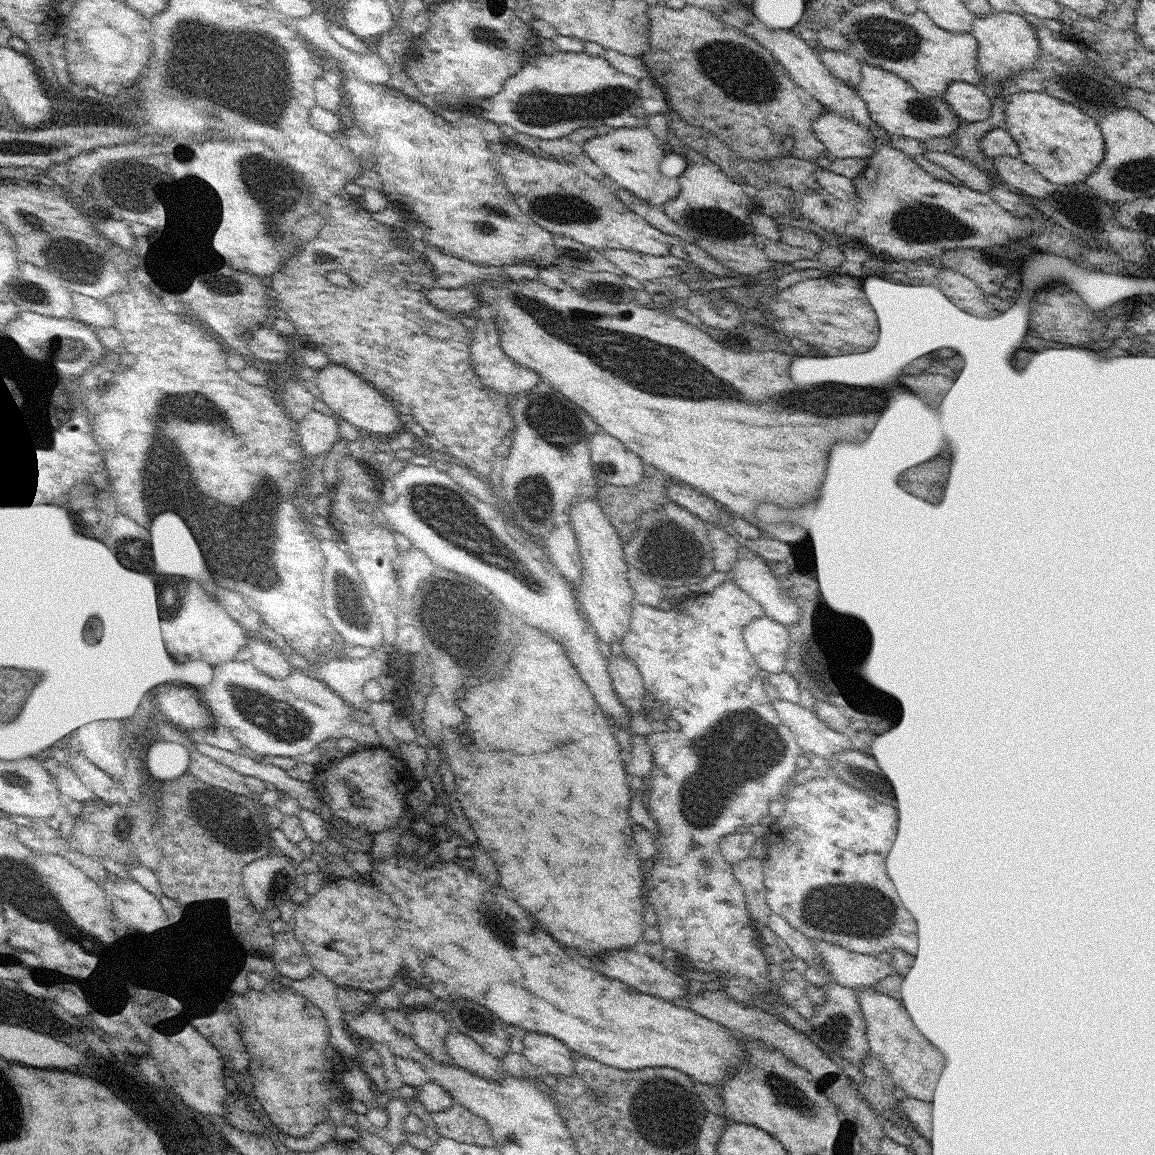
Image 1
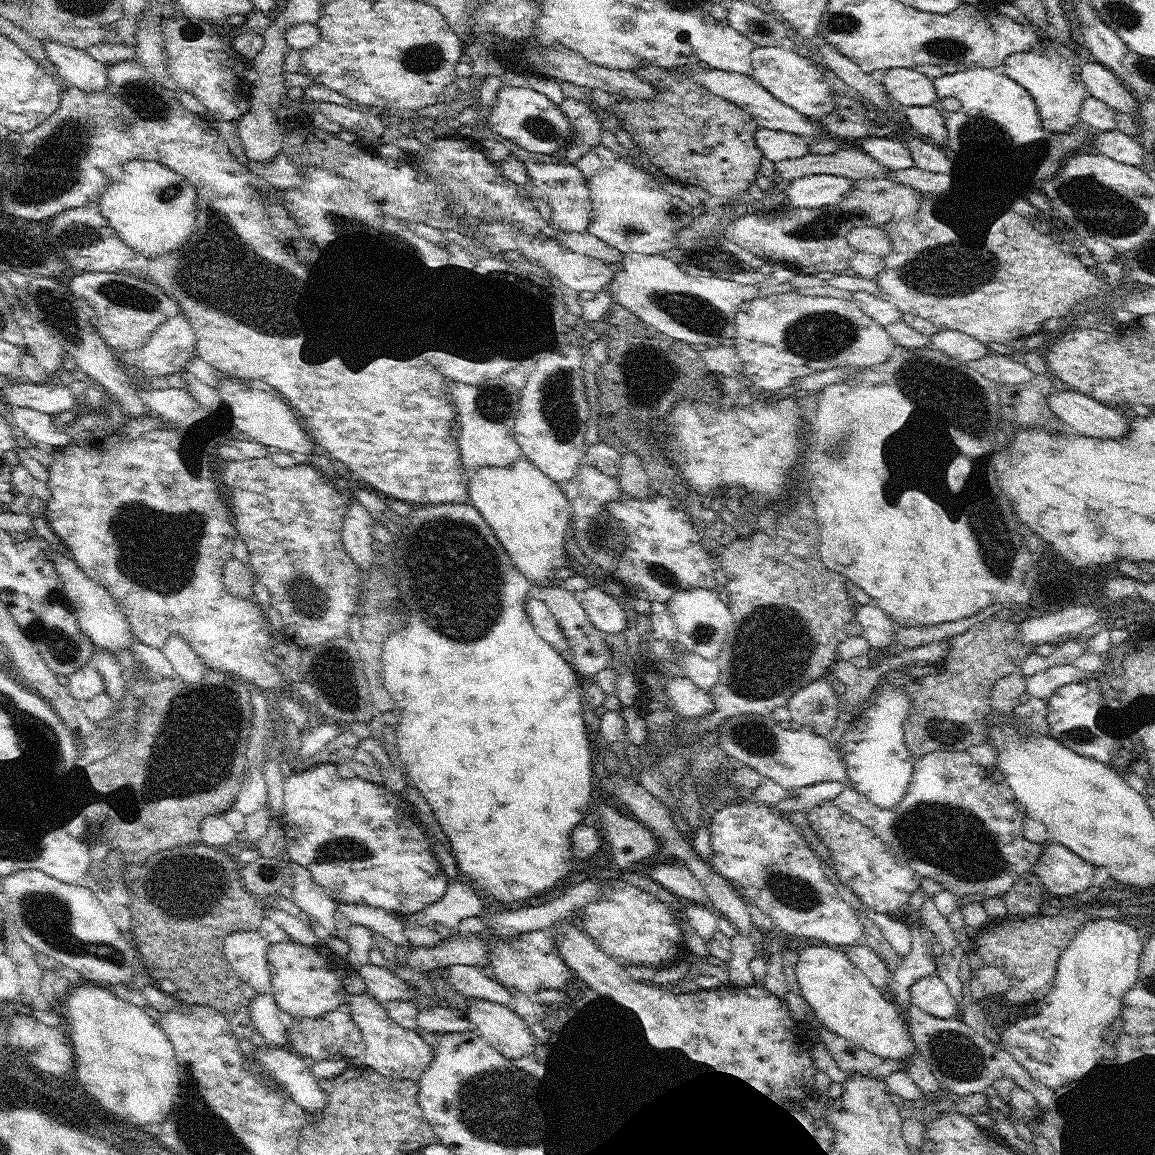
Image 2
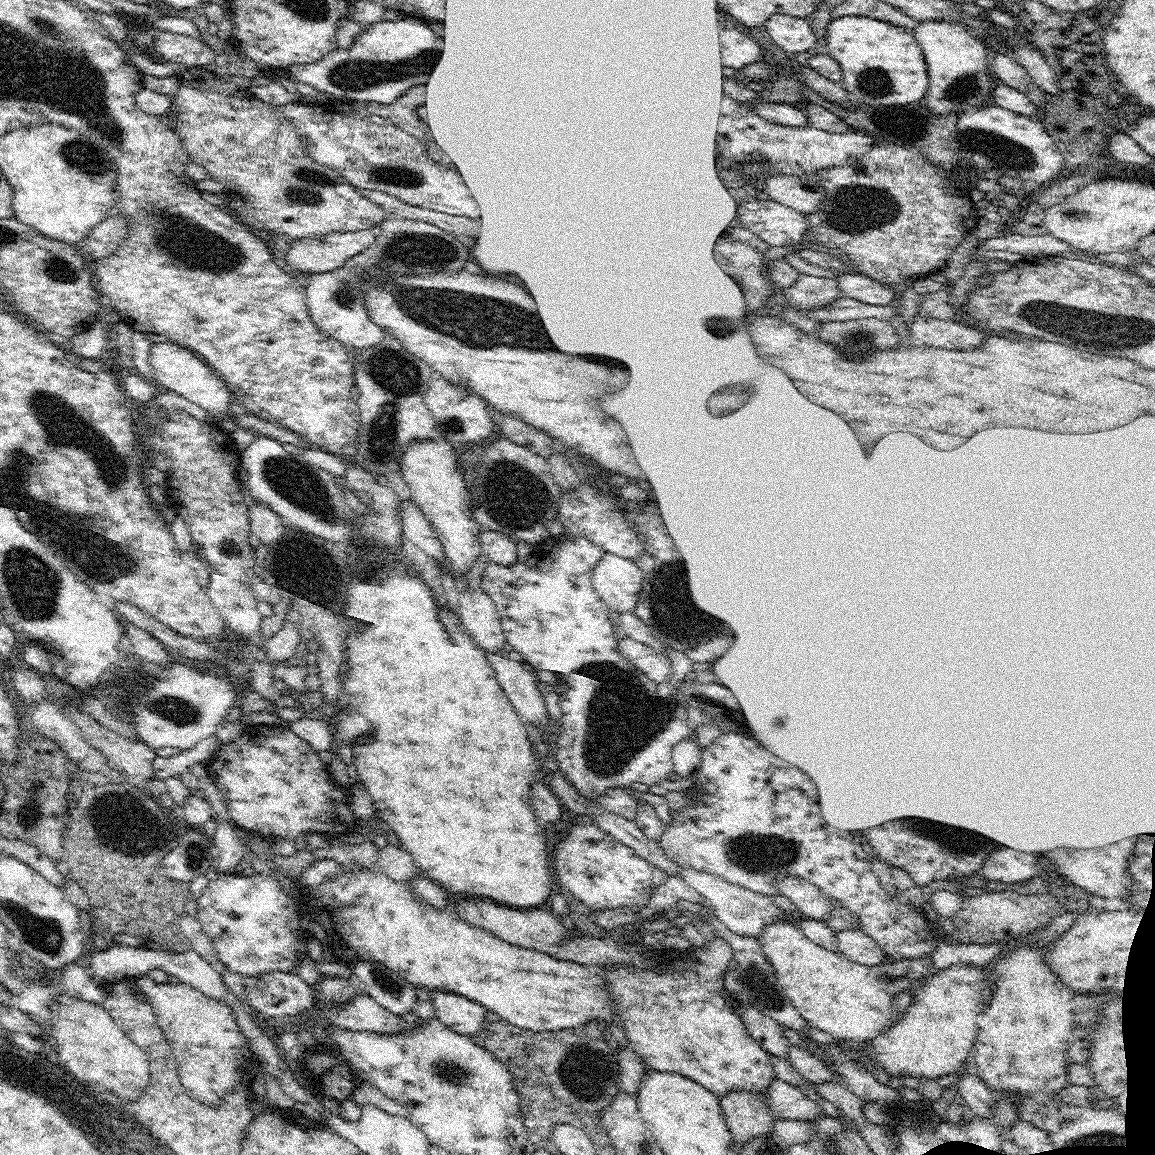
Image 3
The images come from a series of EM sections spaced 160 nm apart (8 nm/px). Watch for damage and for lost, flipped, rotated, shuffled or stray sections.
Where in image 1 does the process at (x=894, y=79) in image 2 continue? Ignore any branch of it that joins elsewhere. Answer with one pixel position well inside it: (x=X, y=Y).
(x=970, y=102)

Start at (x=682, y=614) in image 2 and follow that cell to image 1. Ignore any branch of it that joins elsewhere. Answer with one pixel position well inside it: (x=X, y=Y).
(x=768, y=642)

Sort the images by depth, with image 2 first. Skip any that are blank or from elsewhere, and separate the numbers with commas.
2, 3, 1

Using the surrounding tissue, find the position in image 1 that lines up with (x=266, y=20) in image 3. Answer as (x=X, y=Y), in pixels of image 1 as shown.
(x=455, y=46)

